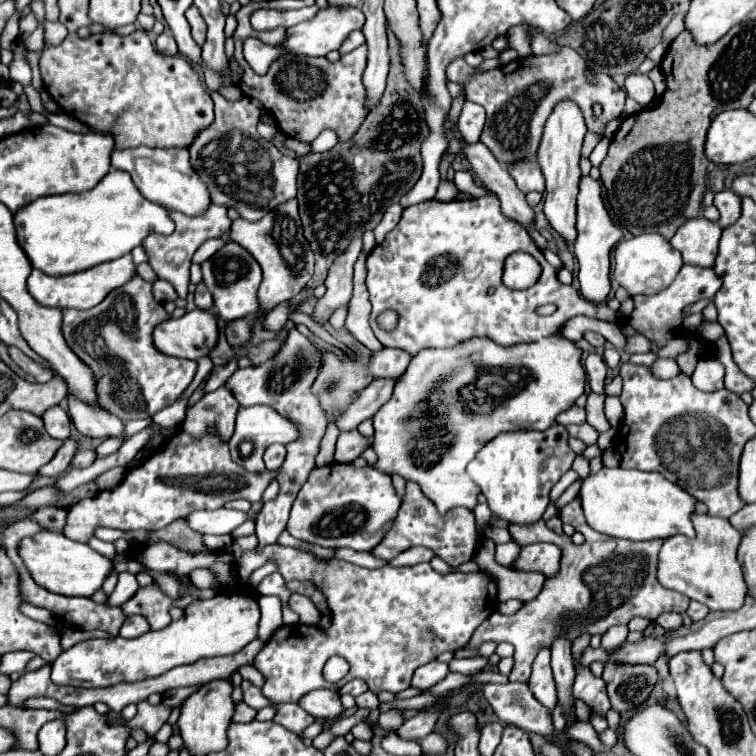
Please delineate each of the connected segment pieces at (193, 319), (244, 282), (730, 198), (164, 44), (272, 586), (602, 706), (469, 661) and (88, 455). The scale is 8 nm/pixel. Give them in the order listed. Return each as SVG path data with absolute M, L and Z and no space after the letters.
M192 310L182 318L168 318L154 330L154 346L174 358L198 360L218 342L216 316L208 310Z
M228 242L222 250L218 250L212 258L208 258L202 264L202 274L204 274L204 284L210 290L214 298L214 312L226 320L240 320L244 316L256 314L260 310L260 300L258 300L258 286L262 282L262 270L258 262L236 242Z
M722 190L714 196L714 206L720 212L722 228L734 224L740 218L740 204L742 204L742 198L736 196L736 192L732 192L732 190Z
M160 34L156 38L156 50L162 52L162 54L166 54L166 56L176 56L178 54L178 48L176 48L174 38L168 36L168 34Z
M274 572L274 574L266 576L266 578L260 582L258 592L260 592L260 594L276 594L276 596L280 596L284 602L290 598L290 592L286 590L284 578L280 576L280 572Z
M578 668L576 680L572 686L572 696L576 700L584 700L592 712L606 716L610 710L610 702L606 696L606 684L602 678L596 678L590 668Z
M474 656L474 658L454 658L450 662L450 670L452 672L460 672L460 674L476 674L480 670L484 670L488 664L486 656Z
M80 450L72 458L72 466L74 468L88 468L94 460L96 460L96 450Z

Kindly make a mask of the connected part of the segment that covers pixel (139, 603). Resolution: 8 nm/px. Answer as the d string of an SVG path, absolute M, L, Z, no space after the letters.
M156 584L148 586L148 588L140 588L126 604L122 604L122 610L126 616L132 614L140 614L148 620L152 630L162 630L168 626L168 608L170 606L180 606L184 608L186 604L190 604L196 598L180 598L180 600L170 600L168 596L164 596Z

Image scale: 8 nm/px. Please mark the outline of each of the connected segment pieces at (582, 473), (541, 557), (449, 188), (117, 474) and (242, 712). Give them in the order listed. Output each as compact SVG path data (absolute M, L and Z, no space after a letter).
M581 454L577 455L571 468L580 478L586 478L590 474L589 460L585 459Z
M530 544L524 546L520 558L516 560L518 570L538 570L544 576L552 576L558 572L560 548L554 544Z
M442 182L442 184L439 184L436 200L440 200L440 202L450 202L450 200L454 200L456 192L458 192L458 190L454 188L452 182Z
M112 468L112 470L104 472L104 474L100 474L96 478L96 484L100 486L100 490L110 490L110 488L114 488L114 486L120 484L120 480L124 478L124 474L126 474L124 468Z
M243 702L234 703L235 711L232 722L246 723L255 719L257 711Z

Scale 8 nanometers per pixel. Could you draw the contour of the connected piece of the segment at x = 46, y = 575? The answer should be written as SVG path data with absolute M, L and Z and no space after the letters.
M38 532L34 536L22 538L18 544L18 554L24 560L24 566L36 580L36 584L46 588L48 592L64 596L90 598L102 586L106 574L112 570L112 562L88 548L88 544L72 542L64 534L56 532Z

